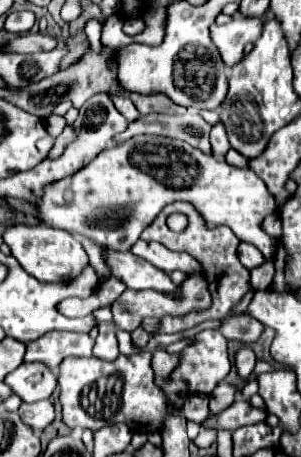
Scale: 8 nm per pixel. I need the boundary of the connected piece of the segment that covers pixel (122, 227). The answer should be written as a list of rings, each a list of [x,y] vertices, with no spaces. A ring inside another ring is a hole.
[[[139,135],[115,145],[99,153],[75,175],[51,183],[43,197],[33,203],[39,205],[43,225],[83,235],[113,251],[129,251],[141,231],[173,201],[193,203],[209,227],[227,225],[239,241],[255,245],[265,259],[275,255],[277,239],[261,229],[263,219],[275,209],[265,183],[251,169],[231,167],[227,161],[205,155],[189,143],[165,137]],[[161,147],[167,149],[169,163],[151,163],[151,155]]]

